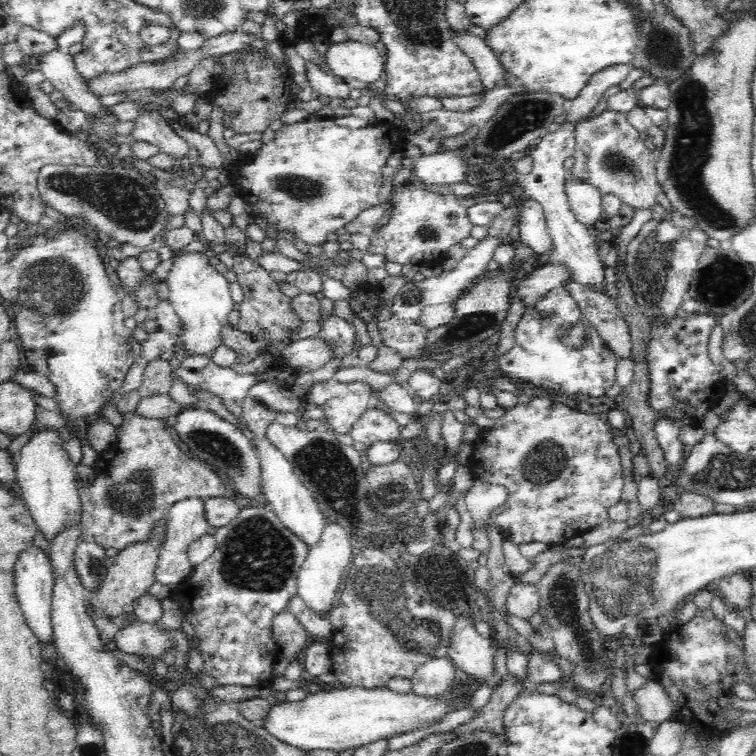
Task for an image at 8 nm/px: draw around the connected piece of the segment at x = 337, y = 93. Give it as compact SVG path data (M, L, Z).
M306 61L306 78L311 84L313 90L328 96L335 103L344 100L350 96L350 81L340 80L332 72L324 72L319 65Z

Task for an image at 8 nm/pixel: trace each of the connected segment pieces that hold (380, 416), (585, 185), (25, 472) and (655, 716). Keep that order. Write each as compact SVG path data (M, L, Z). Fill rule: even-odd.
M370 405L358 418L350 430L350 435L356 445L372 446L376 443L396 442L402 427L392 416L392 409L388 412L378 410Z
M568 175L565 184L567 201L575 217L583 225L600 225L601 192L588 181Z
M40 432L24 445L17 464L17 483L22 488L25 503L34 517L37 530L48 540L64 523L81 518L80 495L76 484L76 467L59 447L60 432Z
M647 678L643 685L633 690L632 704L643 722L660 724L664 720L670 720L673 708L669 704L667 694L654 678Z

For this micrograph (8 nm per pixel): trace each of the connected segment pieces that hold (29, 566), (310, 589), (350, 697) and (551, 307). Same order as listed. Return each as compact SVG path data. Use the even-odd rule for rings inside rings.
M34 543L24 547L17 554L16 562L13 564L13 575L15 593L19 599L19 606L24 613L26 624L34 631L39 642L54 643L51 625L53 576L46 552Z
M327 524L319 541L309 546L307 558L298 572L298 596L311 610L326 613L332 610L339 594L346 571L352 560L352 546L356 541L341 526Z
M459 674L440 695L422 695L414 691L400 694L387 687L345 687L308 693L300 701L276 704L260 722L278 739L299 749L320 749L342 752L360 748L375 740L410 734L420 728L436 726L446 714L470 707L477 685L469 677Z
M568 287L551 288L543 297L532 304L525 305L525 312L514 330L514 346L502 354L499 368L505 376L519 381L519 386L539 387L552 392L579 394L590 397L602 397L616 385L617 360L616 354L605 346L596 330L585 321L576 299L572 297ZM557 312L556 317L541 317L539 313Z

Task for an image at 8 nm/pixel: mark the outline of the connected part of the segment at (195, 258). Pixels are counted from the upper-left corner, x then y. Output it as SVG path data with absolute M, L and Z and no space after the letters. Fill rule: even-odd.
M185 246L173 250L172 268L165 282L168 286L167 299L174 307L176 315L185 323L185 332L180 336L182 341L181 354L212 356L220 345L222 328L228 321L228 315L237 306L232 300L230 282L224 274L216 270L212 260L204 252L186 252Z

